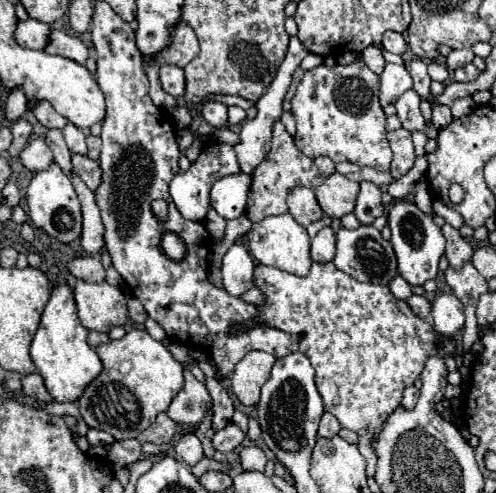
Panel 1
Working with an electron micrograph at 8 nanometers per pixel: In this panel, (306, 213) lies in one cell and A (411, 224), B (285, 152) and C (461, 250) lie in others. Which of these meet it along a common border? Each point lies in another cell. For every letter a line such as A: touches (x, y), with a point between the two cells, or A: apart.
A: apart
B: touches (291, 189)
C: apart

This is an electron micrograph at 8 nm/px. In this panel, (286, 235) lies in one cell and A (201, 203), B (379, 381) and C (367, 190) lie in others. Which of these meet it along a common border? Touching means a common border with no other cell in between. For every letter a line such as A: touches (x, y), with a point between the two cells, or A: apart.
A: apart
B: touches (286, 271)
C: apart

